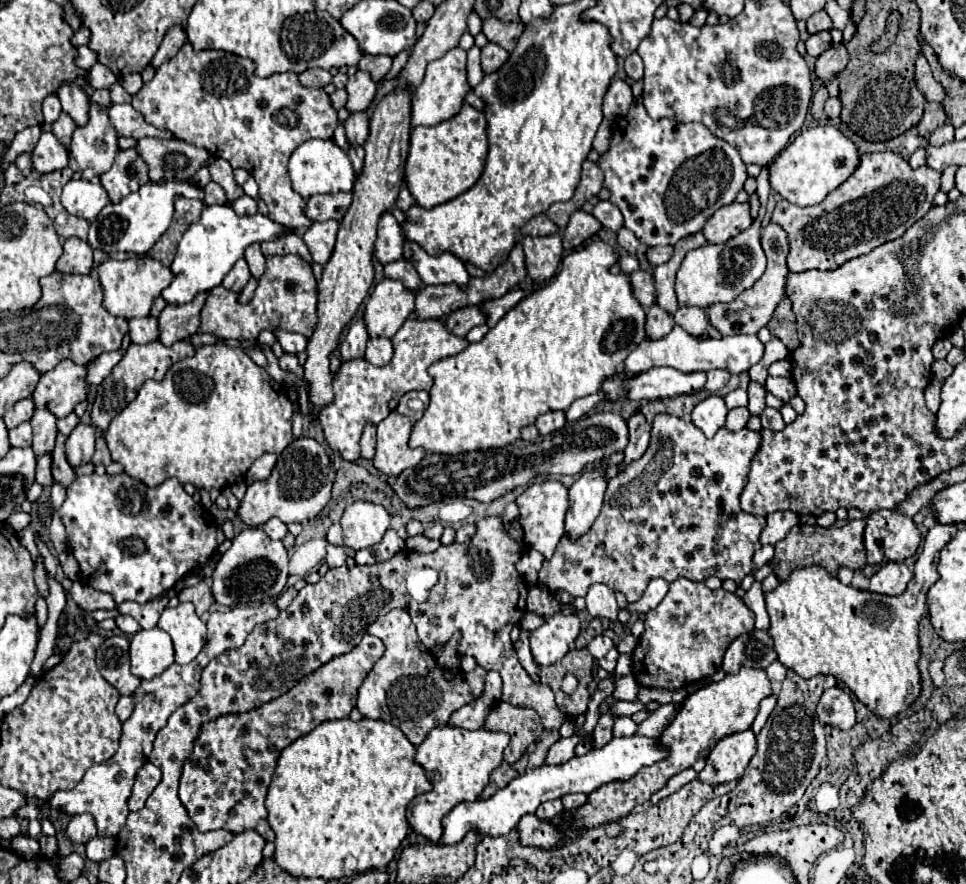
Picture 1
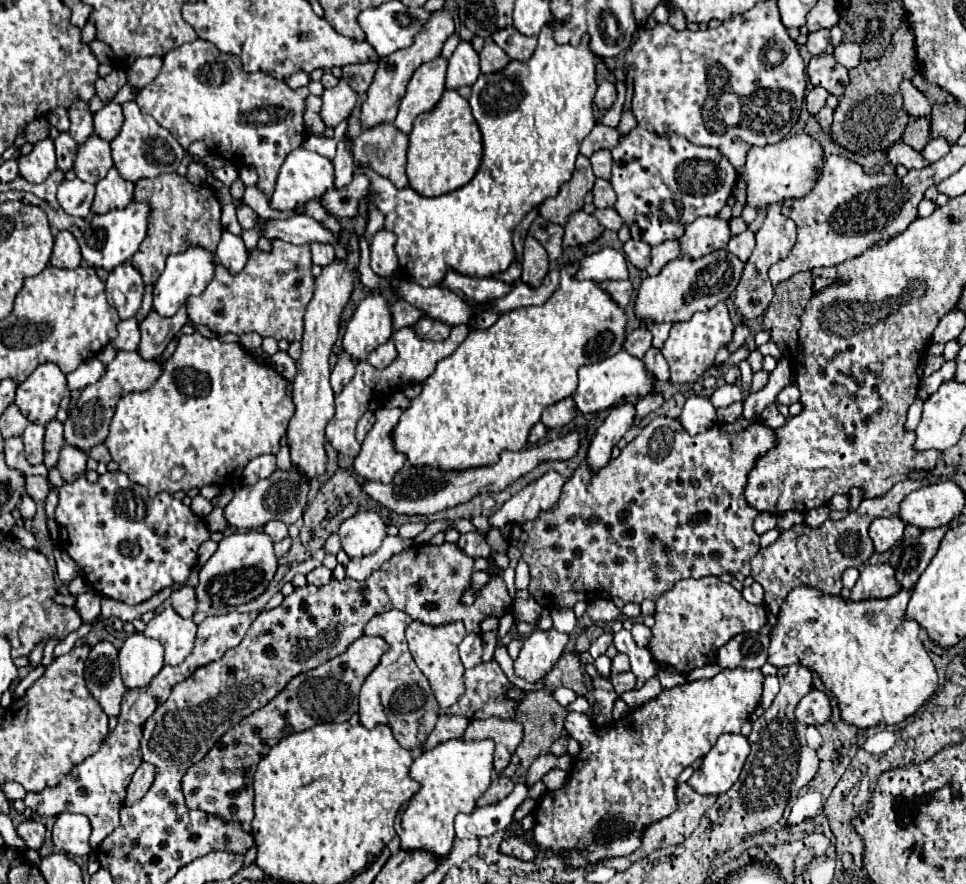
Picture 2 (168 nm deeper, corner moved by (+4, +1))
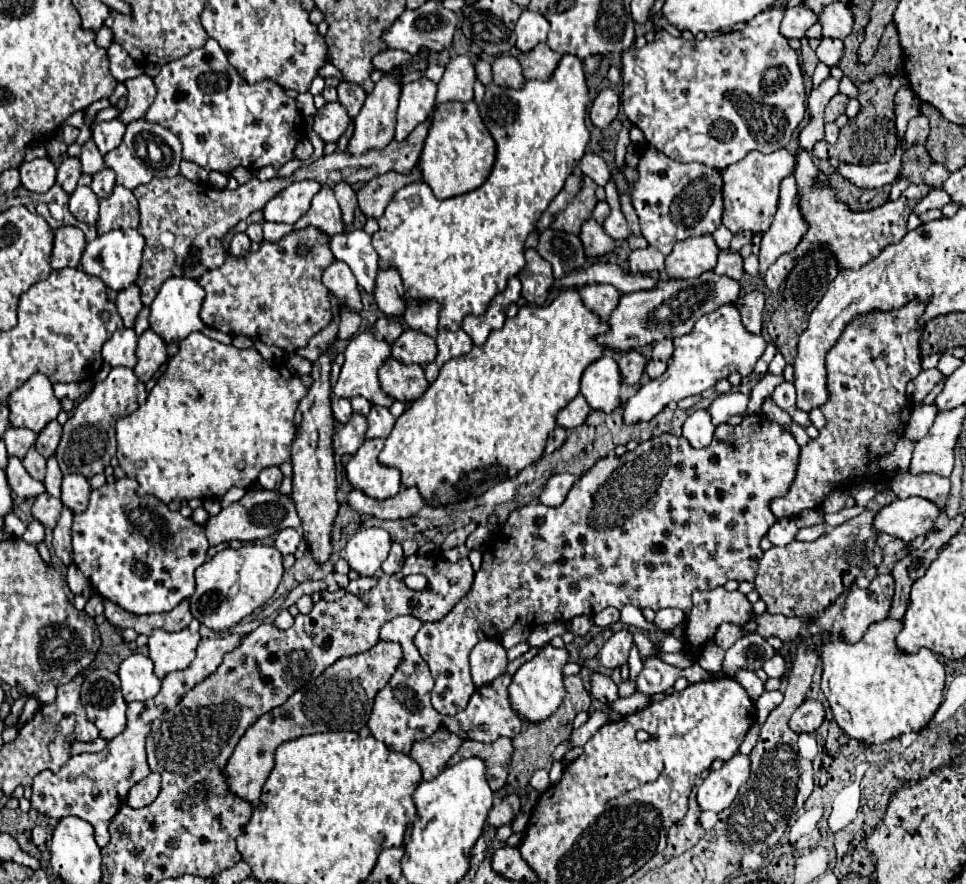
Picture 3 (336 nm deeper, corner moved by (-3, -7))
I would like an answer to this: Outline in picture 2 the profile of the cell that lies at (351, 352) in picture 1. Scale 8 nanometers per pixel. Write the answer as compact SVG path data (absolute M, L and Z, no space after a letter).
M346 352L338 354L338 364L334 366L332 376L330 376L332 390L334 390L334 392L340 392L340 390L352 380L354 372L356 372L356 364L354 364L354 360L352 360Z

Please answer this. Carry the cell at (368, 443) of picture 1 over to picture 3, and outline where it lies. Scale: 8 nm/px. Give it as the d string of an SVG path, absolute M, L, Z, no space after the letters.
M371 406L367 420L369 420L367 438L387 438L395 426L395 418L391 416L391 412L379 406Z

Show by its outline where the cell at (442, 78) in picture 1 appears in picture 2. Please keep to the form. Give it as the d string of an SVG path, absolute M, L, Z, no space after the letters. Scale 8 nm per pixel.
M438 56L436 60L424 62L416 68L416 72L412 74L406 94L400 100L400 108L398 108L398 116L394 120L394 126L404 132L410 134L412 130L412 122L420 112L432 110L436 106L436 102L440 100L440 96L444 94L444 76L446 76L446 58Z

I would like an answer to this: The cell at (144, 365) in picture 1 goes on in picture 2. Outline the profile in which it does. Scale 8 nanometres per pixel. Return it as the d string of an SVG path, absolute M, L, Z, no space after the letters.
M118 352L116 358L106 366L104 376L82 390L76 400L76 410L70 410L68 420L64 422L64 442L82 452L90 452L94 446L102 444L108 436L108 426L114 416L114 406L122 398L122 394L144 392L148 390L160 376L162 364L158 360L144 360L138 352Z

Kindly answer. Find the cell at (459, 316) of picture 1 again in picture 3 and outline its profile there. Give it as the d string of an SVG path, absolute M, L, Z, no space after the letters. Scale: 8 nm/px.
M407 328L403 332L403 336L399 336L399 340L393 342L391 356L405 364L421 364L423 366L423 364L435 360L437 342L435 342L435 338L431 338L419 330Z

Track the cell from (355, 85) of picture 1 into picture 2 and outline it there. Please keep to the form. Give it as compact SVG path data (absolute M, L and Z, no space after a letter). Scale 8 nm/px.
M340 80L338 86L324 90L320 118L324 120L326 126L336 128L342 120L348 118L348 114L352 112L356 100L358 100L356 92L344 80Z

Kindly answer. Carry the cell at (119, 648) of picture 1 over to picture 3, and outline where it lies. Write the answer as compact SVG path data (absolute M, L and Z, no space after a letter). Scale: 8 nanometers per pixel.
M107 668L91 670L83 682L81 700L89 720L93 720L99 728L101 738L111 740L125 730L127 702L123 698L121 682L115 672Z

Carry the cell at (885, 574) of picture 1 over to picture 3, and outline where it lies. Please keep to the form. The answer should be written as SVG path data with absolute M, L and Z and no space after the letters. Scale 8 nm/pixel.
M879 574L871 580L869 588L851 588L845 604L845 618L841 622L841 634L847 642L857 642L869 628L869 624L885 620L891 610L895 592L895 580L891 574Z

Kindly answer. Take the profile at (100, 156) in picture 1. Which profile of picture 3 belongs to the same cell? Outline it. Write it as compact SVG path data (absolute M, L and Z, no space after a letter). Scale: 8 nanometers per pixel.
M103 168L101 172L93 174L93 182L91 182L91 190L99 196L99 198L105 198L111 194L115 186L115 172L111 168Z

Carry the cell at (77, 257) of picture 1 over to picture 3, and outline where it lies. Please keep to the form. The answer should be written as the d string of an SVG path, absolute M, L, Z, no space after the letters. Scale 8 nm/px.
M61 226L55 230L55 246L51 254L51 268L77 268L83 258L85 236L75 226Z

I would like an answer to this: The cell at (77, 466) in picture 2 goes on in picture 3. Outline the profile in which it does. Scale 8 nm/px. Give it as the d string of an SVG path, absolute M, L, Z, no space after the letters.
M77 472L77 474L67 474L63 478L61 500L73 512L81 512L83 508L87 508L89 494L91 494L91 486L89 486L89 480L83 474Z

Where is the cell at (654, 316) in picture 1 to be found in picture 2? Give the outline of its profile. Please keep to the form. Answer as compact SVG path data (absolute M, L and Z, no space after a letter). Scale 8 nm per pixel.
M640 326L632 334L628 334L624 340L624 350L636 358L642 358L650 346L652 346L652 334L646 326Z

